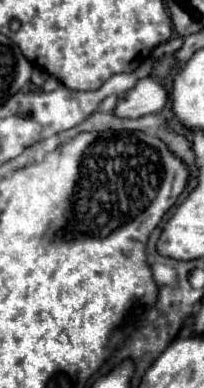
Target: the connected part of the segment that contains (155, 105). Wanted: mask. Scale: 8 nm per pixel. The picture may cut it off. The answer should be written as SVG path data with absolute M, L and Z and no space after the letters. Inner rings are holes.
M146 77L140 79L134 89L126 91L118 99L118 105L114 107L112 113L120 119L138 119L162 111L166 101L168 101L168 93L160 85L160 81L154 77Z

